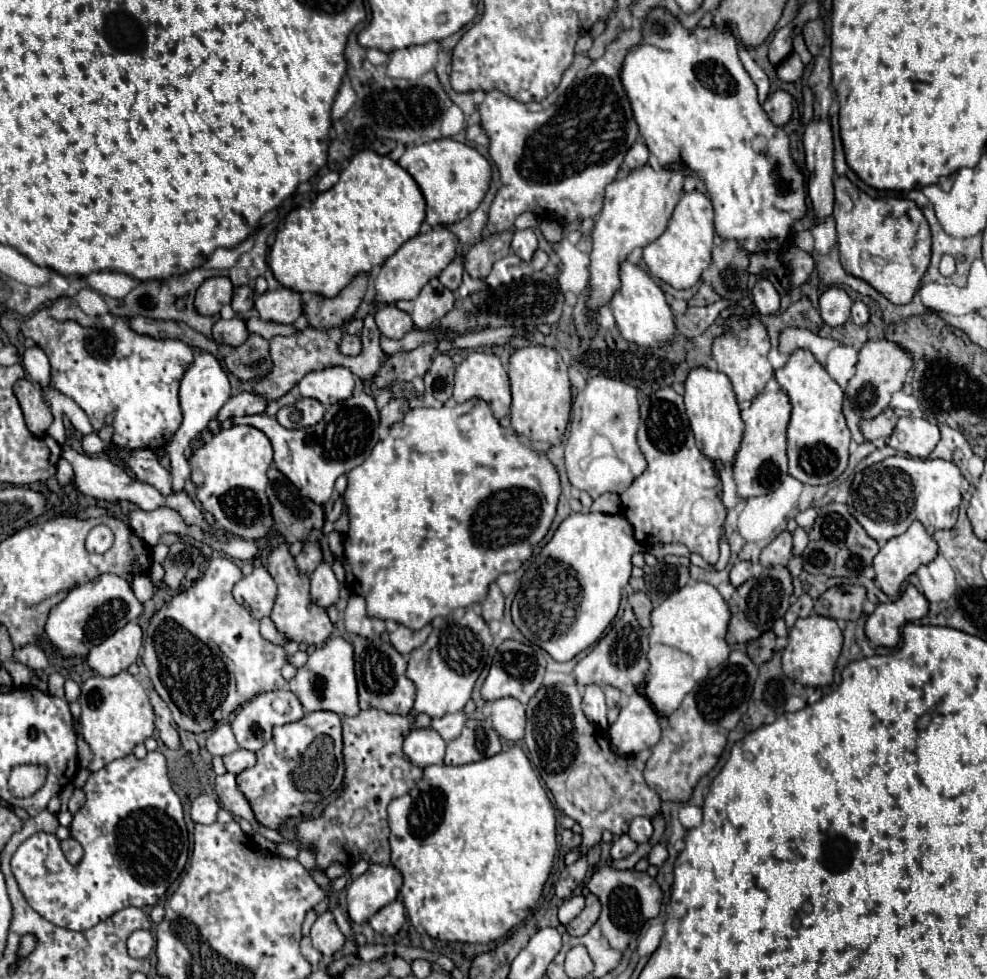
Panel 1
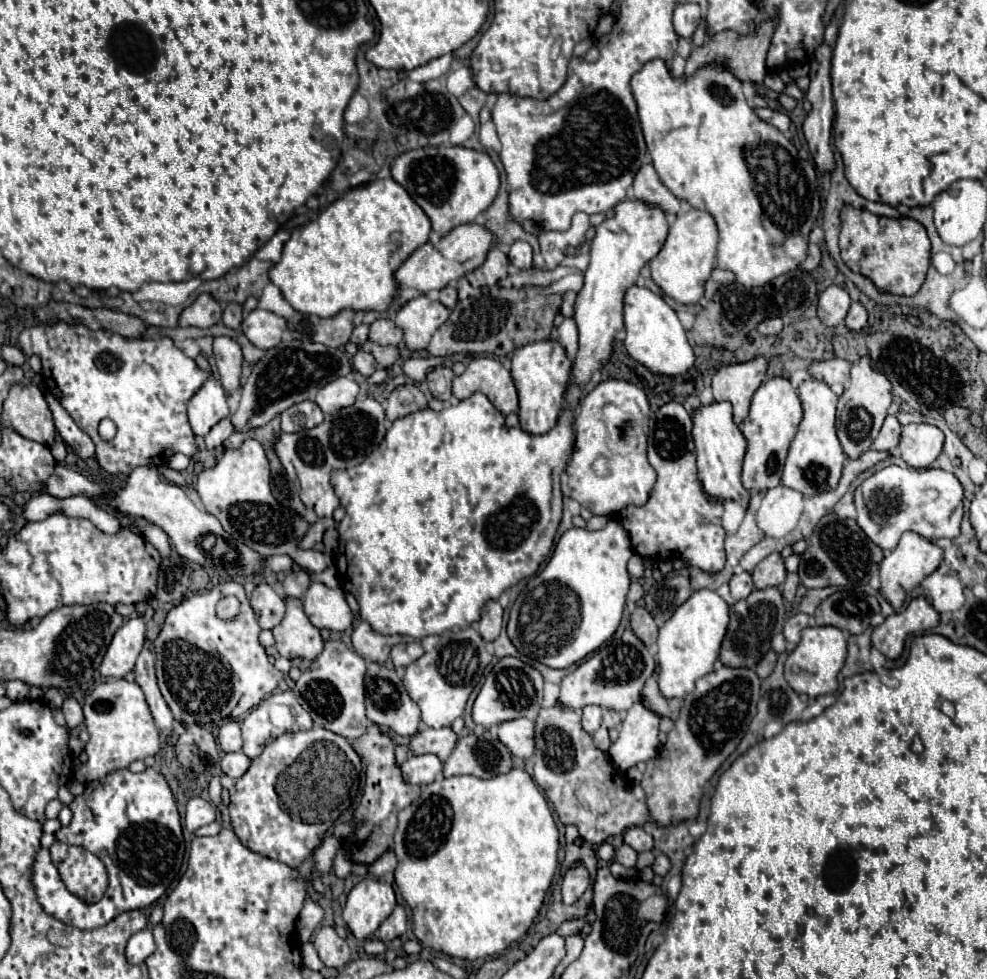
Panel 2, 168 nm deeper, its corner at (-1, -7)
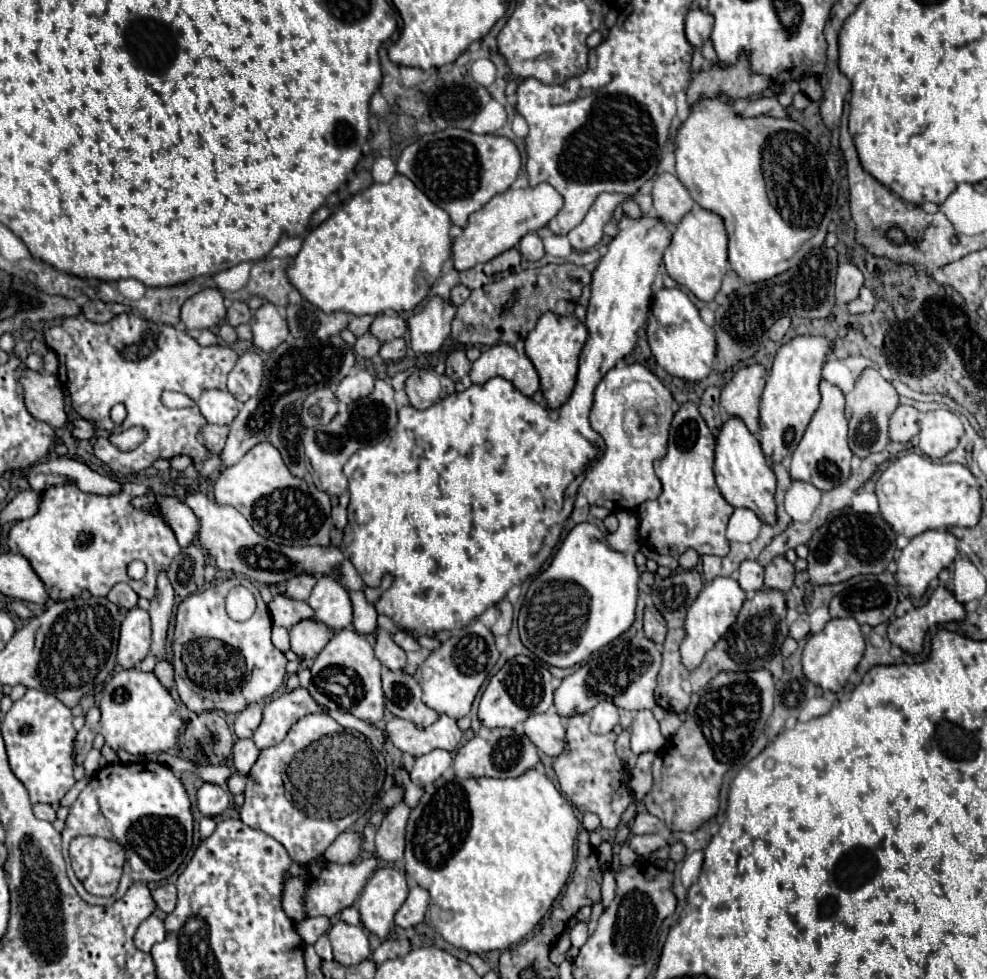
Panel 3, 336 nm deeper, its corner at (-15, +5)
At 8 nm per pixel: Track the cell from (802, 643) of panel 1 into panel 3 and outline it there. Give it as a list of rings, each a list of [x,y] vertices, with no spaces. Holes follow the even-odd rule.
[[[838,617],[830,619],[820,633],[808,637],[804,651],[802,651],[802,667],[804,675],[824,691],[840,691],[856,665],[860,663],[864,653],[864,636],[860,625],[852,617]]]

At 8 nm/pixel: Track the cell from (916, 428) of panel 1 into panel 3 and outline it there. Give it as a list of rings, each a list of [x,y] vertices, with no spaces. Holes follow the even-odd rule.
[[[944,409],[920,413],[918,425],[920,425],[918,433],[920,449],[930,459],[942,459],[946,453],[950,453],[964,433],[960,417]]]

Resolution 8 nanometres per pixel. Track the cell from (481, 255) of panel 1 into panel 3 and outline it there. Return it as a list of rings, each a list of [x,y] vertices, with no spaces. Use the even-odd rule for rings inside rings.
[[[510,249],[506,253],[502,253],[500,257],[496,257],[494,261],[490,261],[494,271],[504,271],[504,269],[514,269],[516,265],[520,265],[520,253],[516,249]]]

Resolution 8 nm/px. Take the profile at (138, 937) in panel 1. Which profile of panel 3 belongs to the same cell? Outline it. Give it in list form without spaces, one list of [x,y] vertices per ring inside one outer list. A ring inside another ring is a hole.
[[[150,915],[146,921],[140,923],[136,935],[134,935],[134,943],[140,951],[150,951],[154,943],[160,943],[164,941],[166,937],[166,929],[164,929],[164,923],[156,917],[156,915]]]

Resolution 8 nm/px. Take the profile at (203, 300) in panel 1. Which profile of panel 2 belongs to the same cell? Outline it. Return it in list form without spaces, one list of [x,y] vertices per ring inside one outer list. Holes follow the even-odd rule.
[[[202,293],[202,295],[196,297],[196,301],[194,301],[190,307],[186,307],[186,309],[180,313],[178,325],[180,325],[180,327],[190,327],[190,325],[194,325],[194,327],[206,329],[206,327],[216,325],[220,319],[222,319],[222,309],[220,309],[220,305],[218,305],[208,293]]]

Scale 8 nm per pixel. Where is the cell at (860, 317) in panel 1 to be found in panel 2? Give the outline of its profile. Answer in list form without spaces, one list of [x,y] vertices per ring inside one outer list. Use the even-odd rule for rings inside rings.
[[[852,303],[846,315],[846,327],[852,331],[860,331],[868,321],[868,313],[860,303]]]

